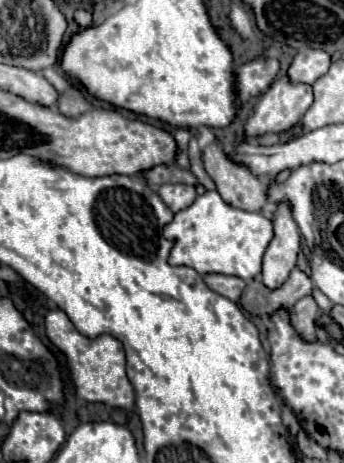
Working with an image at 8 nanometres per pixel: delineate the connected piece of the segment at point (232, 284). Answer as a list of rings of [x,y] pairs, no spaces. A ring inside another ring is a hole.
[[[205,275],[203,277],[205,283],[219,295],[231,299],[231,301],[239,301],[241,295],[243,295],[243,289],[245,289],[245,281],[239,279],[239,277],[231,277],[231,275]]]

